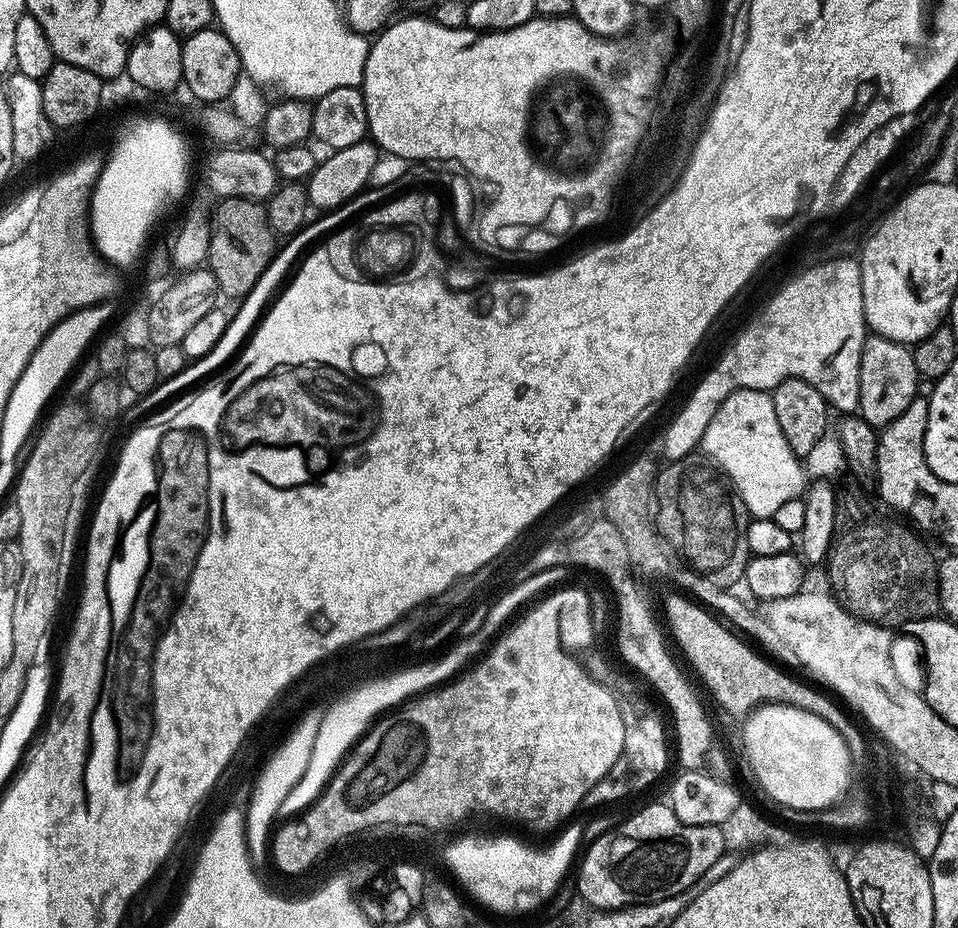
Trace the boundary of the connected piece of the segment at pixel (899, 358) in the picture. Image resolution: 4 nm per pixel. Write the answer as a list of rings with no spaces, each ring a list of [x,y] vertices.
[[[875,334],[869,335],[865,339],[862,358],[860,359],[860,407],[858,409],[859,415],[864,421],[876,430],[884,428],[888,424],[893,424],[902,414],[902,410],[906,410],[906,406],[910,406],[912,399],[917,396],[916,383],[918,383],[918,377],[914,358],[905,345]]]

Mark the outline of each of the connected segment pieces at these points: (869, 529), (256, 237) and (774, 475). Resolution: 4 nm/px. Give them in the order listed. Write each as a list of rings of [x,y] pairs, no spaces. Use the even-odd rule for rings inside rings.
[[[840,498],[836,502],[833,534],[831,551],[826,556],[828,580],[832,583],[831,591],[848,613],[889,630],[896,630],[899,624],[907,626],[915,620],[930,620],[941,615],[937,557],[932,557],[931,550],[906,525],[876,512],[868,500]]]
[[[230,196],[221,199],[218,204],[220,205],[210,222],[211,236],[206,267],[214,274],[221,297],[243,298],[271,263],[278,248],[278,240],[268,225],[268,210],[261,201]]]
[[[738,390],[730,394],[730,398],[722,402],[718,414],[714,414],[710,426],[706,426],[702,448],[720,463],[719,471],[736,487],[749,517],[770,518],[778,506],[805,495],[801,457],[790,450],[768,392]]]

